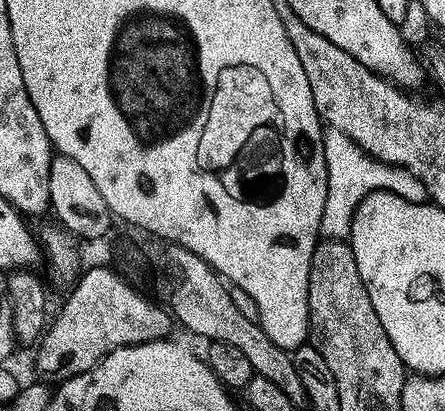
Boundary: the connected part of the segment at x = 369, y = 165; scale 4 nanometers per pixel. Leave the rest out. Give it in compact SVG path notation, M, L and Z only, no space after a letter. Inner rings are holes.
M329 129L324 135L324 159L326 160L326 176L328 187L326 188L326 204L322 208L322 220L320 221L320 234L328 240L344 240L351 235L352 217L356 211L356 205L367 194L376 190L384 190L387 194L394 194L401 203L425 201L426 191L423 184L415 178L409 170L403 170L401 166L388 166L377 158L371 158L364 153L361 146L356 146L342 132Z

